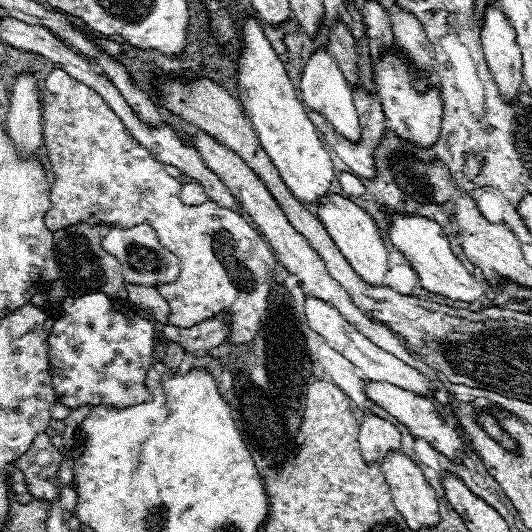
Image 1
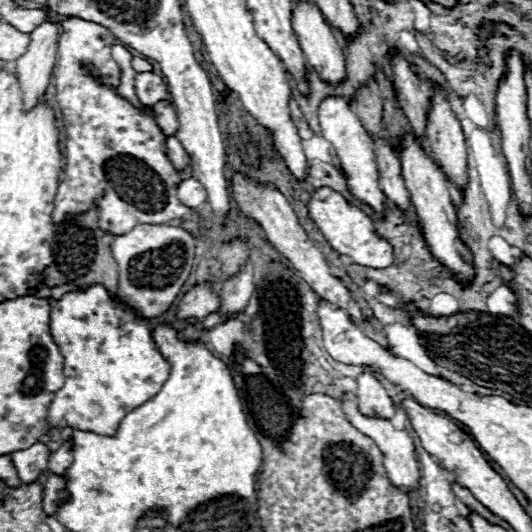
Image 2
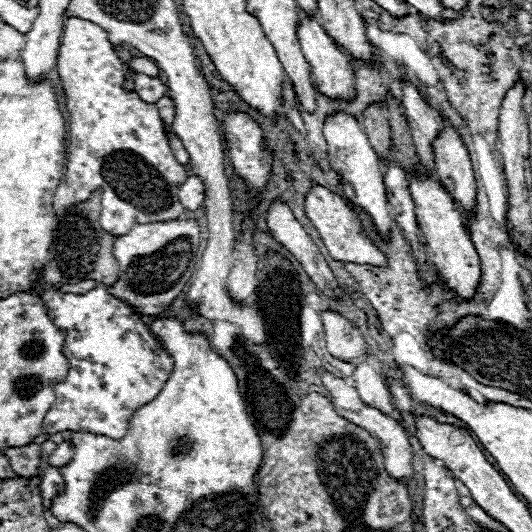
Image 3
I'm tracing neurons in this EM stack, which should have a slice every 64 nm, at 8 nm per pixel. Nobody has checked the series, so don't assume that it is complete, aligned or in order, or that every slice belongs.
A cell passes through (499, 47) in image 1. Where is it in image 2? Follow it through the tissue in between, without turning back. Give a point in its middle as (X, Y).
(512, 102)

